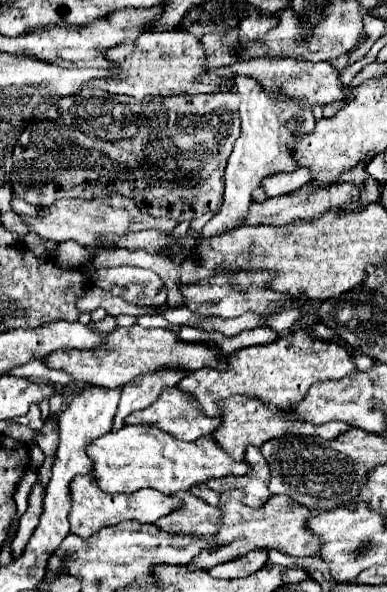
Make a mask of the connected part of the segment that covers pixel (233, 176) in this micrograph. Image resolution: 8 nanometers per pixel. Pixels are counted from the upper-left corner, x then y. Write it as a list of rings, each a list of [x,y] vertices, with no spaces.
[[[236,76],[236,92],[240,94],[242,102],[238,106],[238,114],[242,120],[242,134],[236,140],[236,146],[230,154],[228,166],[226,166],[226,190],[224,190],[224,202],[220,212],[202,228],[200,236],[208,238],[232,228],[240,226],[240,218],[248,212],[248,206],[252,204],[252,190],[260,186],[260,182],[274,174],[274,172],[292,172],[296,166],[292,166],[292,158],[288,158],[286,144],[292,142],[292,138],[300,138],[308,134],[314,126],[312,106],[292,106],[292,102],[272,102],[252,78]]]

